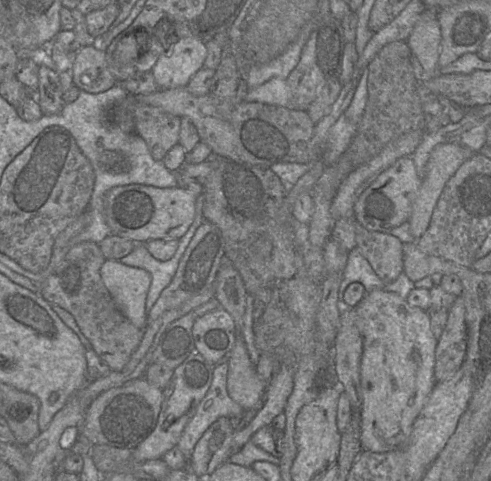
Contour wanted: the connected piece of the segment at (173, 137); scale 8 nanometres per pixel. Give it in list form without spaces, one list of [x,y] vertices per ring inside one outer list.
[[[140,104],[135,110],[135,134],[142,137],[155,160],[162,161],[168,151],[179,144],[180,118],[160,108]]]

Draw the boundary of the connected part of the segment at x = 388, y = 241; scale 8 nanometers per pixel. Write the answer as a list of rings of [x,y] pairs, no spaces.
[[[356,221],[356,243],[384,283],[394,282],[404,269],[403,242],[391,234],[370,231]]]

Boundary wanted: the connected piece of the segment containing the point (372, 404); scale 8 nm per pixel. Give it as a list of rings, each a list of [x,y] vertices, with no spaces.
[[[375,290],[367,294],[355,308],[355,324],[363,339],[361,360],[363,401],[360,409],[362,451],[383,453],[404,449],[408,445],[415,421],[436,384],[435,351],[438,339],[432,332],[430,315],[418,307],[409,305],[395,293]]]

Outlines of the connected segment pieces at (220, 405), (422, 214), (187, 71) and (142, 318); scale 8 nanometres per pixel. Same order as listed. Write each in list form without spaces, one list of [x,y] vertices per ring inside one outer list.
[[[228,364],[214,365],[211,386],[177,443],[177,447],[189,460],[199,439],[216,420],[221,417],[242,417],[246,412],[229,396],[227,375]]]
[[[456,143],[441,144],[431,153],[427,174],[417,192],[409,218],[411,234],[417,240],[428,229],[439,197],[458,168],[474,155],[474,151]]]
[[[183,38],[159,57],[151,72],[160,90],[187,87],[194,74],[204,67],[206,57],[204,42]]]
[[[109,259],[101,266],[100,274],[120,312],[144,331],[149,322],[145,304],[151,286],[151,274],[145,269]]]

